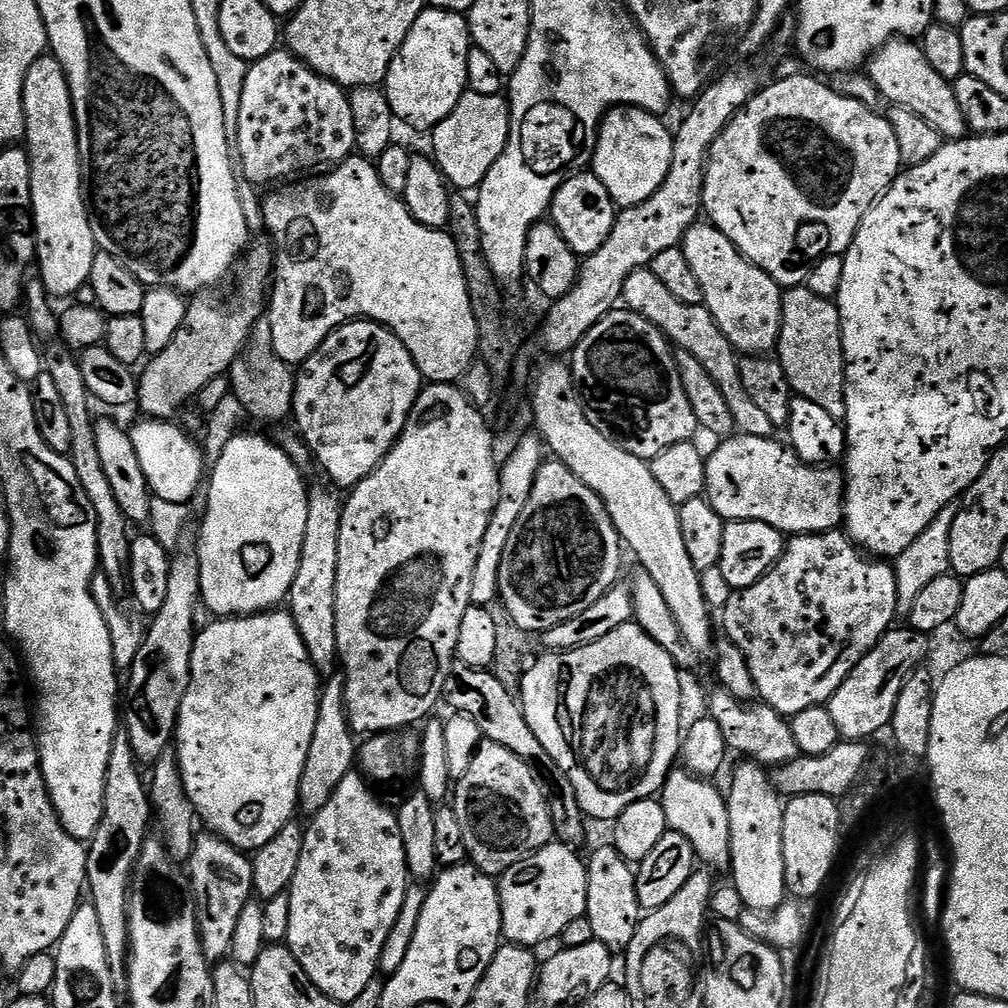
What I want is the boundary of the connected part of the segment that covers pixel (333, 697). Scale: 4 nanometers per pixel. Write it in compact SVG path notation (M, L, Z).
M341 677L327 682L321 689L317 725L310 742L306 764L303 766L302 779L299 783L299 811L306 816L320 812L322 806L333 796L342 778L348 776L356 760L356 741L348 725L344 700L344 681Z

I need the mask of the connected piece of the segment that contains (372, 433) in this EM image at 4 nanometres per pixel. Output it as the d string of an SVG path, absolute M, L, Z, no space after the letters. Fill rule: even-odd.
M354 320L335 328L322 342L322 346L318 346L315 354L306 361L305 364L299 365L298 371L295 373L296 389L293 394L293 408L291 415L296 420L295 431L301 440L308 445L308 450L313 461L320 463L320 468L343 490L351 490L356 487L358 482L362 482L362 478L366 478L373 472L380 463L386 458L386 454L398 442L398 438L402 434L402 430L406 426L406 422L410 418L410 414L414 410L414 402L420 397L420 389L422 387L422 377L418 366L414 362L414 358L410 358L410 350L406 350L406 346L402 346L400 339L389 330L383 328L380 324L375 324L373 320Z

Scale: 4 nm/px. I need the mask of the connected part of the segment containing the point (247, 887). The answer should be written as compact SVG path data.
M200 834L192 847L192 857L187 860L186 868L192 875L190 896L196 909L196 927L200 931L200 946L204 957L209 962L223 961L232 951L238 914L242 914L253 895L252 861L239 848L233 848L215 835Z

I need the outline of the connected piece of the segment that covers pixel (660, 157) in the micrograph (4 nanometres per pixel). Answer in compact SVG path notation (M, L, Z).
M621 106L611 109L600 121L600 130L596 134L596 150L592 154L591 171L606 186L610 198L621 209L633 208L646 198L650 198L666 182L666 174L670 174L670 158L672 157L673 133L663 124L661 117L655 112L647 112L641 108Z

